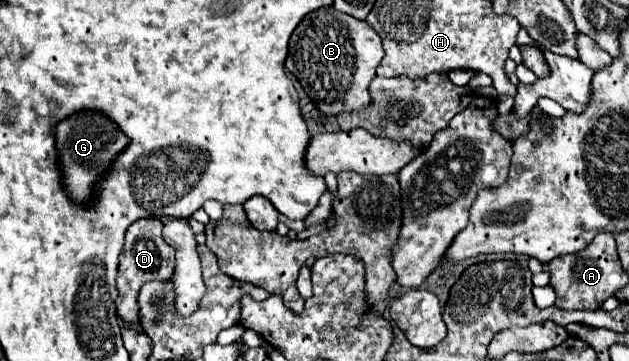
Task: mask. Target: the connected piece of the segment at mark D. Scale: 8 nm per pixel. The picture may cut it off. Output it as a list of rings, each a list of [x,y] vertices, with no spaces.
[[[139,219],[131,223],[125,235],[125,247],[119,255],[119,269],[117,269],[117,291],[119,299],[117,303],[117,313],[123,317],[127,323],[137,323],[139,321],[139,305],[137,305],[137,293],[143,283],[147,281],[167,281],[171,279],[175,269],[175,249],[169,247],[161,239],[161,221],[159,219]]]

